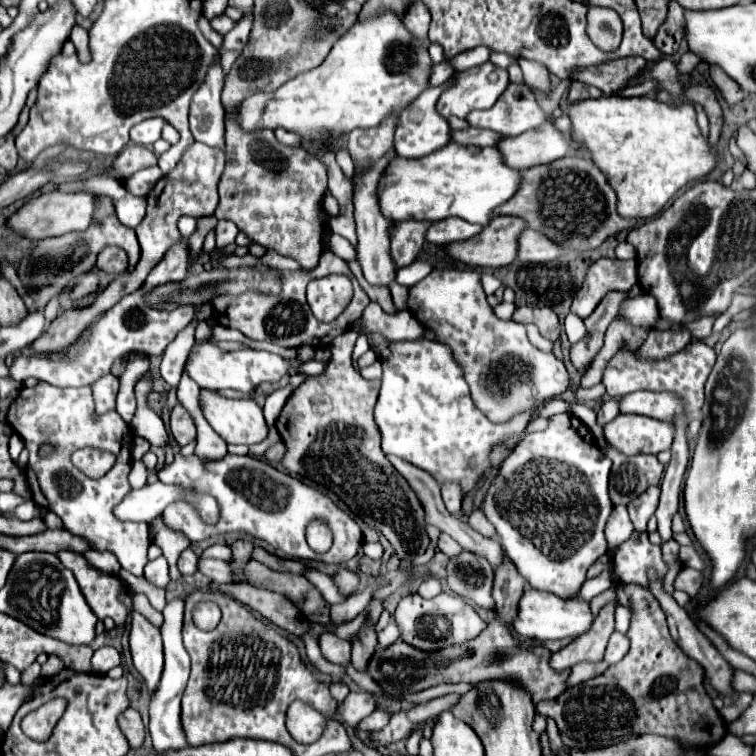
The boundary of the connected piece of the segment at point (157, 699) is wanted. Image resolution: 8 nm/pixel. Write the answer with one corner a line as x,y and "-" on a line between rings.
176,596
172,598
166,608
162,610
164,614
164,624
160,628
162,632
162,638
164,638
164,672
162,672
162,678
158,682
158,690
154,690
152,694
152,700
150,700
150,736
152,736
152,744
154,744
154,750
180,750
180,748
186,748
186,738
184,738
184,732
182,732
182,726
180,726
180,698
182,698
182,692
186,688
186,682
188,682
188,674
190,674
190,658
188,658
188,652
184,650
182,646
182,614
184,614
184,598
182,596

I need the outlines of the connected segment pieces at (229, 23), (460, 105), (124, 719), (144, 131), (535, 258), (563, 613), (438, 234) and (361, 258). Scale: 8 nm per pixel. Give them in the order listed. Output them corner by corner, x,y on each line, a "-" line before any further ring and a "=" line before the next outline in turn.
216,16
216,18
212,18
212,28
216,30
216,32
220,32
220,34
226,34
228,30
232,30
234,28
234,20
230,20
228,16
=
492,62
468,68
458,72
454,84
442,92
436,110
446,110
446,118
466,118
472,110
490,108
502,96
508,84
508,70
498,68
=
126,708
120,716
118,716
118,724
120,730
124,732
124,736
128,738
132,748
140,748
144,742
144,724
142,718
138,714
138,710
134,708
=
148,118
140,124
136,124
132,130
130,130
130,140
134,144
140,144
140,146
152,146
158,138
160,138
160,132
162,132
162,126
166,124
164,118
=
526,228
522,238
518,238
518,260
522,262
548,262
560,254
564,254
564,250
538,230
=
528,588
518,604
518,614
512,622
512,628
522,636
522,638
538,638
538,640
558,640
558,638
568,638
568,636
580,636
592,626
592,612
586,600
580,596
564,600
558,598
550,592
540,592
534,588
=
446,218
446,220
438,220
430,226
430,230
426,232
426,240
438,246
456,242
456,240
466,240
476,236
482,230
482,226
466,222
462,218
=
390,150
386,156
382,156
378,162
374,162
374,166
356,178
356,190
354,190
354,218
356,218
356,232
358,232
358,262
362,266
364,278
370,284
376,286
390,286
390,282
396,278
396,266
394,260
390,258
390,236
388,236
388,228
390,228
390,220
382,216
380,206
378,206
378,198
376,198
376,186
378,180
386,168
386,164
390,162
390,158
394,158
396,152

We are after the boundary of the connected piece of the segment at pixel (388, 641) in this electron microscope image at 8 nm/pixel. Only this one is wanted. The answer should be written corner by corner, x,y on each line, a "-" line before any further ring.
392,622
392,624
388,624
388,628
384,628
384,630
378,634
378,644
380,644
380,648
390,648
398,638
400,638
400,630
398,630
398,626

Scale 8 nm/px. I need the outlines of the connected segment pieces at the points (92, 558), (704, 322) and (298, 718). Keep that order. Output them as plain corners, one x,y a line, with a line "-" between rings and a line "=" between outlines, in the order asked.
88,550
88,552
84,552
84,556
86,556
86,560
88,560
94,568
98,568
98,570
102,570
102,572
108,572
108,574
118,574
118,572
120,572
118,560
116,560
114,554
110,554
110,552
=
698,318
698,322
692,322
692,324
690,324
690,326
686,326
686,328
690,330
693,338
704,340
710,336
714,320
716,320
716,318
=
294,702
288,708
286,726
296,742
302,742
302,744
314,742
322,734
324,722
326,722
326,718
304,702

